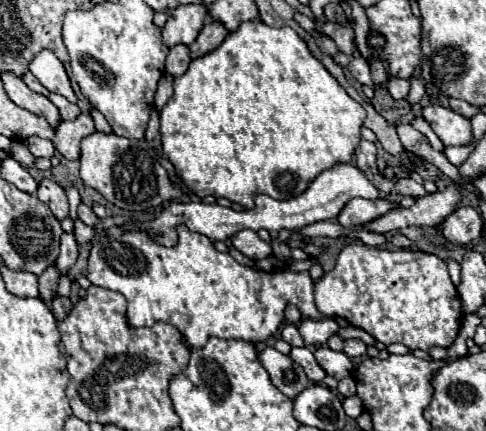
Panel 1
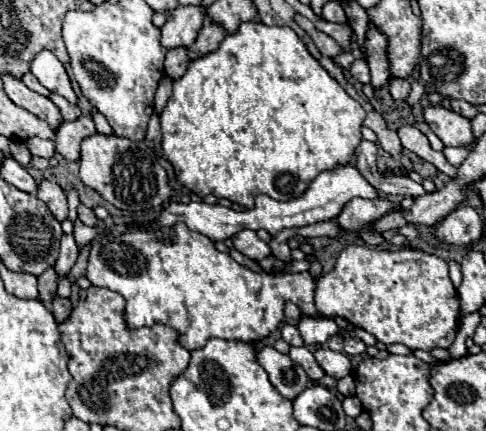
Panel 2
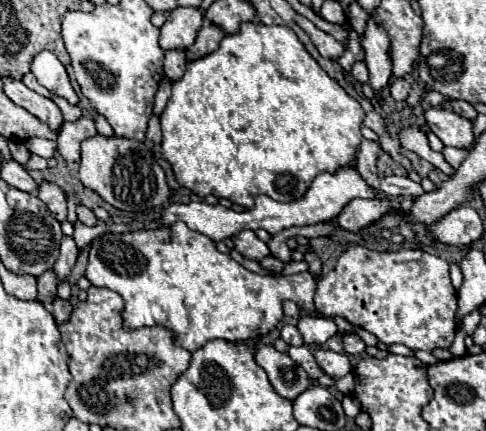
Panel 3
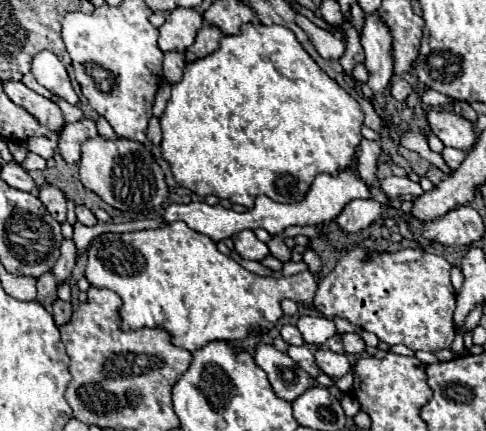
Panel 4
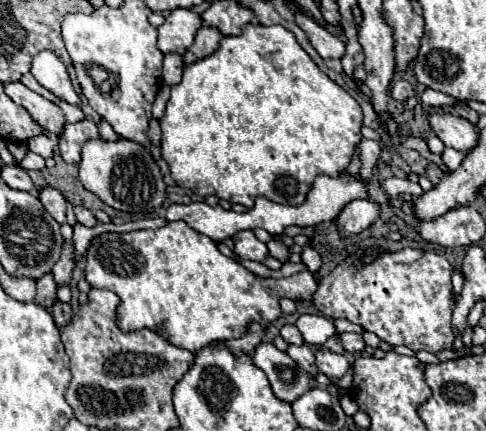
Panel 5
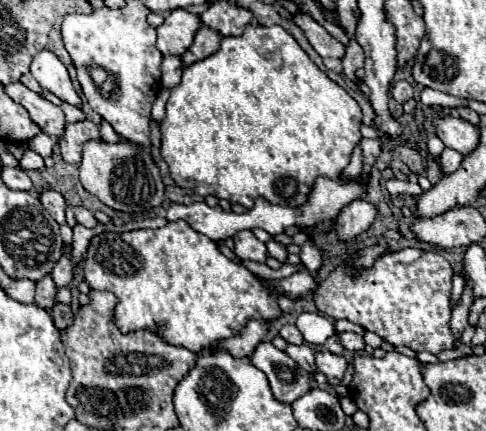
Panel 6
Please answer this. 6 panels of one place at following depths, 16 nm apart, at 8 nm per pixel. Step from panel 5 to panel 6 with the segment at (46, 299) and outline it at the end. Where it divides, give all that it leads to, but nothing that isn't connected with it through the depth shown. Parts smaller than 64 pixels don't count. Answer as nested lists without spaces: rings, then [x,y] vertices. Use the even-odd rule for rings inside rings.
[[[50,274],[36,282],[36,298],[34,298],[34,302],[38,306],[42,306],[44,310],[48,310],[48,308],[52,308],[52,304],[56,304],[56,284],[54,284]]]

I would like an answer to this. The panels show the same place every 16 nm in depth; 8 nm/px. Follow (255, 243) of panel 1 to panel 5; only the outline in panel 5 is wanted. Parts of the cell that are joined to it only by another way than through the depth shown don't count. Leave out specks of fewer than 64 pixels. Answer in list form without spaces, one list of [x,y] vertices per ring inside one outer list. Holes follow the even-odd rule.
[[[242,230],[232,240],[234,240],[234,252],[244,260],[262,262],[268,256],[266,244],[260,242],[252,230]]]

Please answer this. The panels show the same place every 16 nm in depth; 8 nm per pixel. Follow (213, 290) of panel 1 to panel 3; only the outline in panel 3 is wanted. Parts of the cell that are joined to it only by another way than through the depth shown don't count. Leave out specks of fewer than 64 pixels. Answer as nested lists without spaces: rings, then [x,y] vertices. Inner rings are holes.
[[[184,222],[160,230],[136,230],[124,234],[102,234],[90,244],[90,258],[86,268],[86,278],[92,286],[102,286],[118,292],[124,298],[124,328],[142,328],[162,324],[176,332],[176,344],[194,352],[202,348],[208,340],[258,340],[270,334],[278,322],[284,318],[282,304],[284,300],[296,302],[306,314],[314,314],[314,290],[316,280],[310,272],[274,276],[274,274],[256,274],[240,266],[228,254],[216,250],[214,242],[190,230]]]

